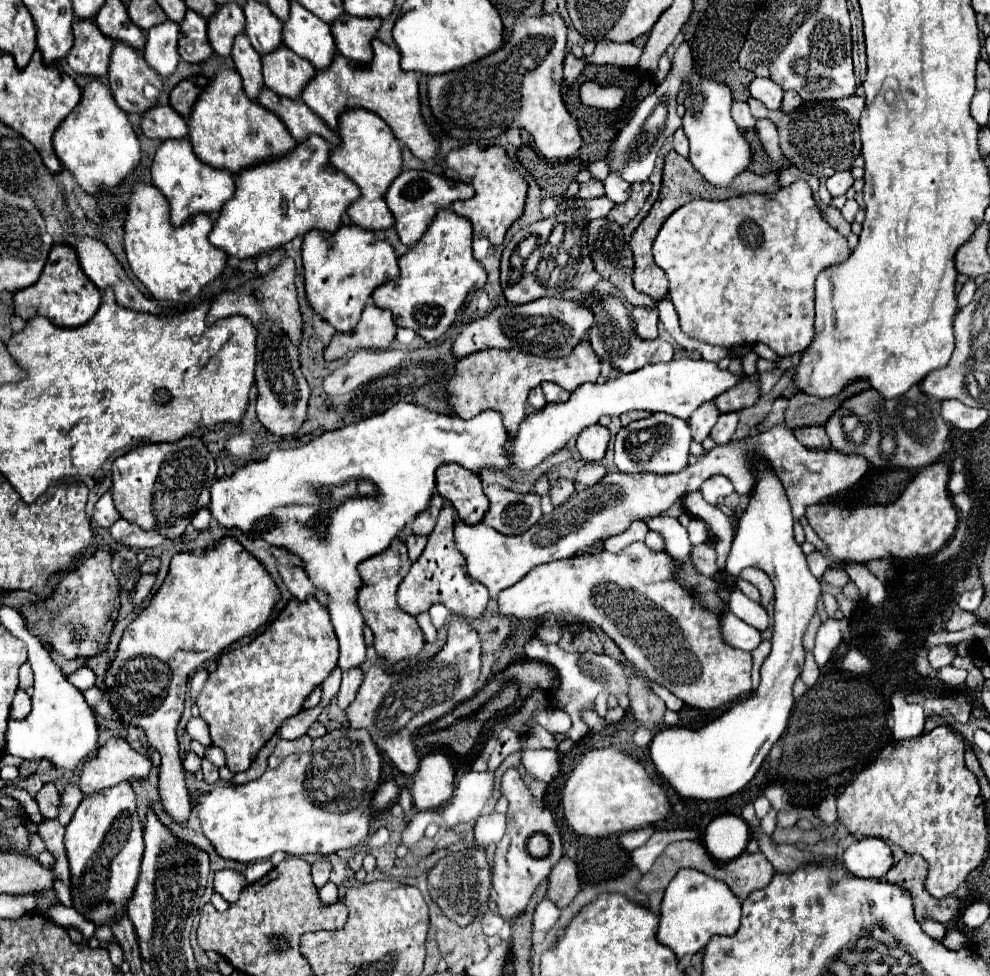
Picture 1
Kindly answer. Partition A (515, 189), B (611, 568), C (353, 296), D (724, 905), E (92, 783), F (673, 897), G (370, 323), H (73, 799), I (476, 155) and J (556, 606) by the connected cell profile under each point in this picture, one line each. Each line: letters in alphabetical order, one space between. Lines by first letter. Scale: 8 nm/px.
A I
B J
C
D F
E
G
H

